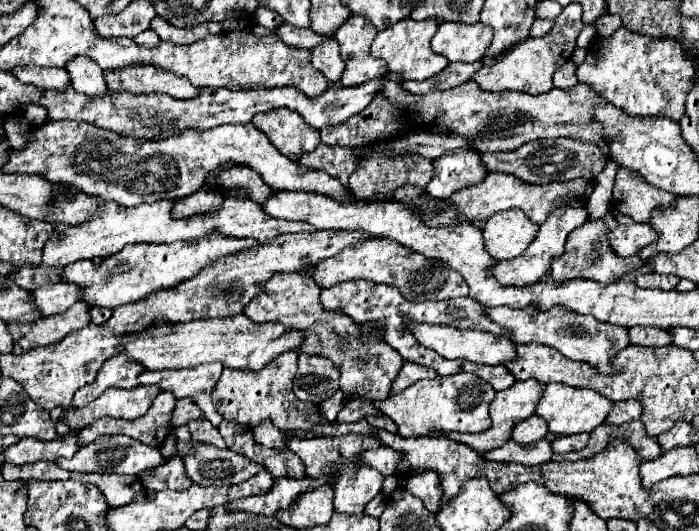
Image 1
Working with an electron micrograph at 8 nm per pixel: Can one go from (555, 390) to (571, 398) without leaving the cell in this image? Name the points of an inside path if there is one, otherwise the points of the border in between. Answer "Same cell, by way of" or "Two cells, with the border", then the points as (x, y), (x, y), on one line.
Same cell, by way of (563, 393)

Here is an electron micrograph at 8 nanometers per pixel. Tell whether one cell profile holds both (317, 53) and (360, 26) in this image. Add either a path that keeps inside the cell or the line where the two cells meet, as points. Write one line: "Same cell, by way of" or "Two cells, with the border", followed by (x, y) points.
Two cells, with the border (333, 37), (338, 41), (340, 47), (340, 54), (342, 60), (344, 60), (345, 62), (345, 68), (340, 83)

